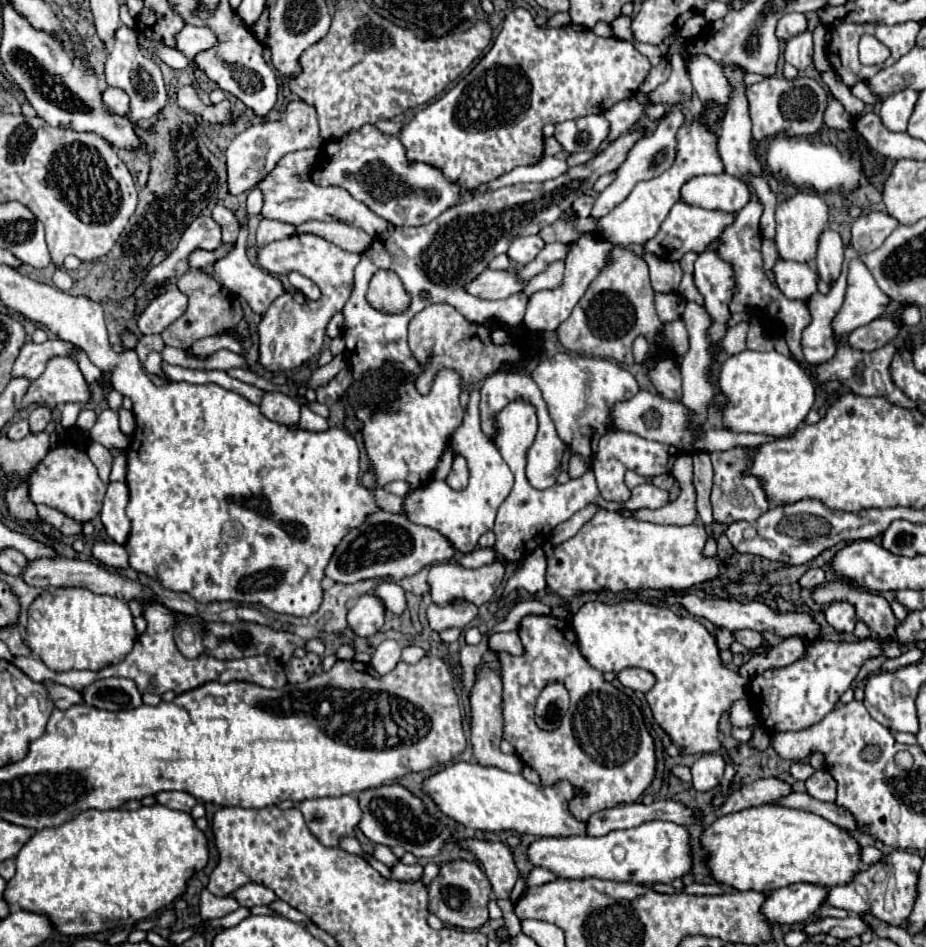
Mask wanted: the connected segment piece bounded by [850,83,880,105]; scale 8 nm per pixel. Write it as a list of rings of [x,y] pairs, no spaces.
[[[856,83],[856,87],[852,87],[850,91],[852,91],[854,97],[858,97],[860,101],[864,101],[866,105],[874,105],[876,101],[880,101],[880,99],[878,99],[870,89],[868,89],[866,83]]]

